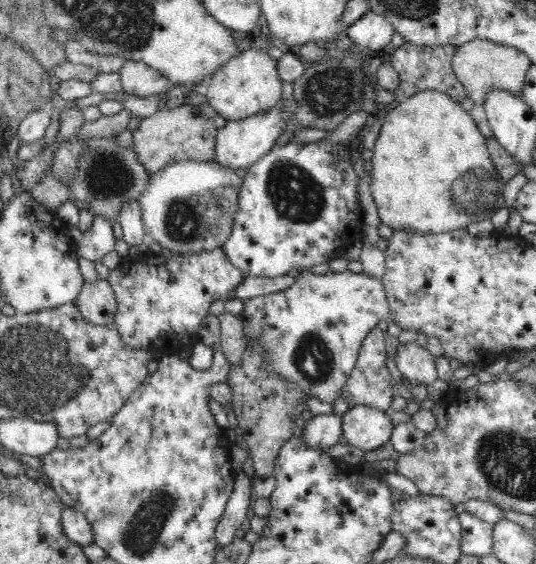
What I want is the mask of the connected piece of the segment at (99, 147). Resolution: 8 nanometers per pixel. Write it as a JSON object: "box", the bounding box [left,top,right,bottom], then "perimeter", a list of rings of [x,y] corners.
{"box":[66,136,150,222],"perimeter":[[[117,136],[84,138],[82,140],[82,153],[78,158],[79,166],[74,172],[70,185],[66,185],[71,202],[83,202],[89,206],[88,210],[97,216],[115,222],[120,215],[123,204],[138,200],[145,192],[150,172],[139,163],[137,153],[133,146],[123,148],[117,142]]]}

